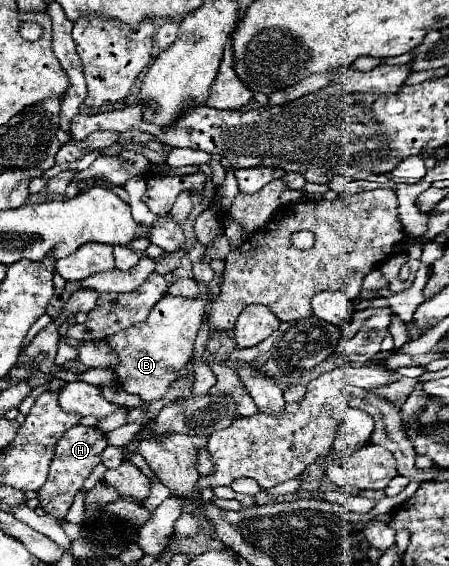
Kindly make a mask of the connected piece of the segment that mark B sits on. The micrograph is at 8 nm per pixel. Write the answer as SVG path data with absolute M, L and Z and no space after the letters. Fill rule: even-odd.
M199 284L199 298L177 298L166 294L153 306L145 322L129 326L107 338L109 346L117 352L119 364L113 368L119 386L139 396L145 402L159 400L177 378L177 370L191 360L195 336L199 332L203 310L207 304L207 284Z

